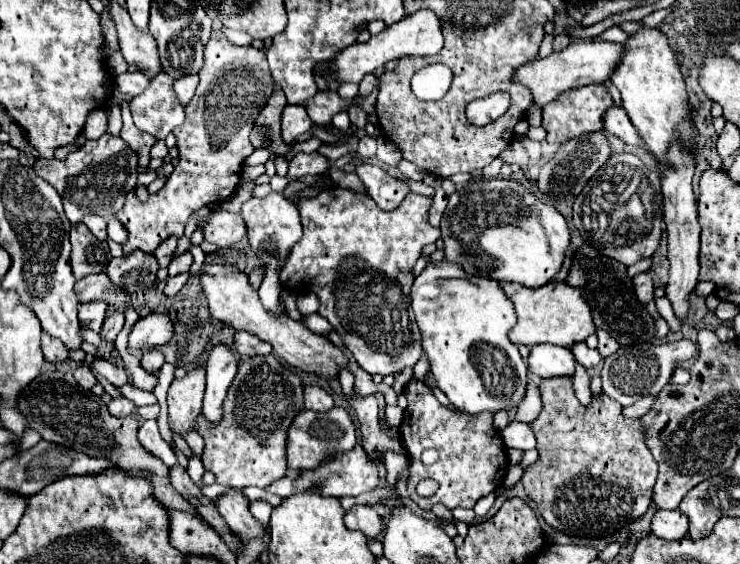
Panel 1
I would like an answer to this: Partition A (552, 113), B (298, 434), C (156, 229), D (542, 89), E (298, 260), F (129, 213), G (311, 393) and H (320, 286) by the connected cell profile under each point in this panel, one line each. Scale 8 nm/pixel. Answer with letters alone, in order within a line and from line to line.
A
B
C F
D
E H
G

